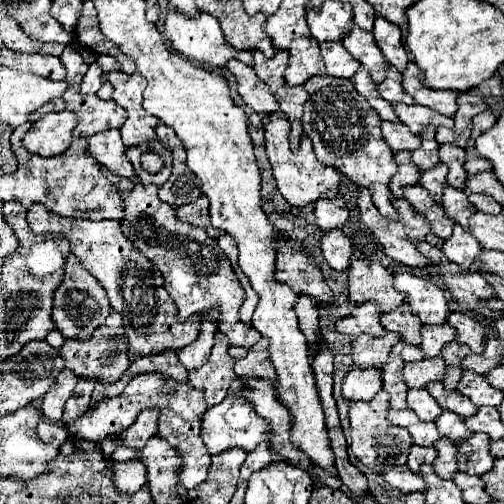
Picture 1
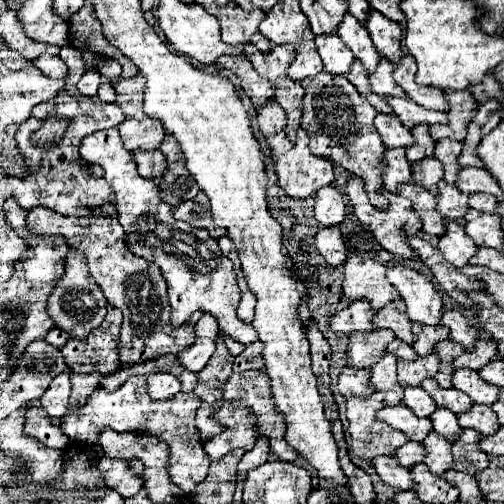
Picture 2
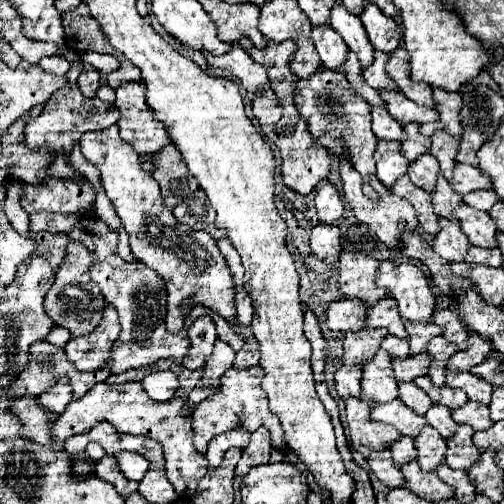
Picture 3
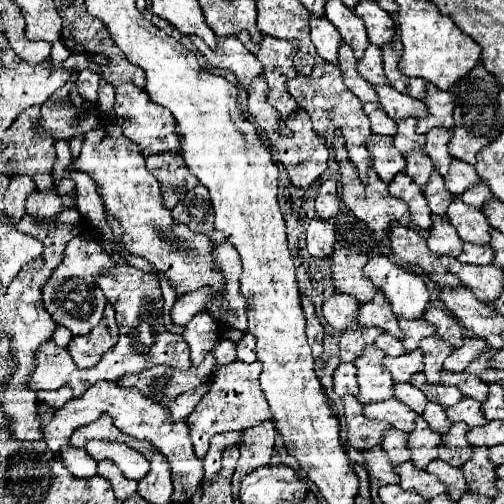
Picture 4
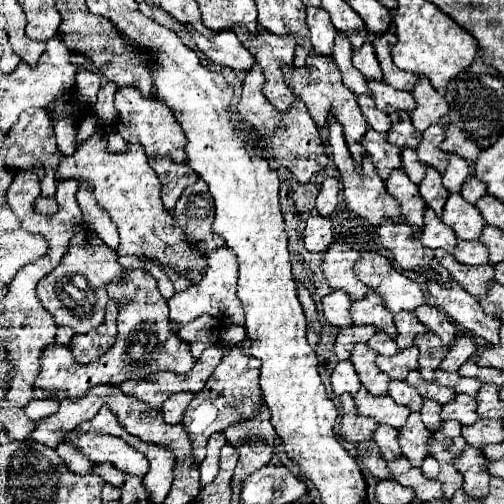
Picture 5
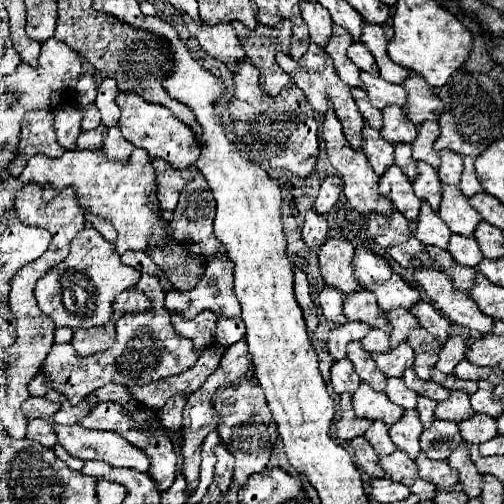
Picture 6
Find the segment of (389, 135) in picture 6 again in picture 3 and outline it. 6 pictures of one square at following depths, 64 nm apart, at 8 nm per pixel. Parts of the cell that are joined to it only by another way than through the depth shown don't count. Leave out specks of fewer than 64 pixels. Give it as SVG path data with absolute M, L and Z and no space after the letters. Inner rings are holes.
M406 124L404 126L404 134L408 136L408 140L404 140L400 144L400 148L408 160L414 160L418 154L428 152L428 148L430 148L430 138L422 136L418 132L418 128L420 128L420 124Z

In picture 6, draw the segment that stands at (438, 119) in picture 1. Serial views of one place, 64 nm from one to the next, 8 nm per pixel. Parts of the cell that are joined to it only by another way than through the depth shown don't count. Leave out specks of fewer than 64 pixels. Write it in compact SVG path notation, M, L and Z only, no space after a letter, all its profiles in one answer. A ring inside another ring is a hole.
M360 72L360 78L364 82L372 106L382 110L388 104L402 106L406 102L406 90L400 84L388 84L382 76L376 76L372 72Z

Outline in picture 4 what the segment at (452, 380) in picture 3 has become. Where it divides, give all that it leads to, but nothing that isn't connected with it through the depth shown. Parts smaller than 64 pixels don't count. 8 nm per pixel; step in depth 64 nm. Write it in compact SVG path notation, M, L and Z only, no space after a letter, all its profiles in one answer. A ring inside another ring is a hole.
M442 372L442 384L456 386L464 396L470 396L474 400L484 400L488 394L488 384L482 382L478 376L472 376L472 374Z

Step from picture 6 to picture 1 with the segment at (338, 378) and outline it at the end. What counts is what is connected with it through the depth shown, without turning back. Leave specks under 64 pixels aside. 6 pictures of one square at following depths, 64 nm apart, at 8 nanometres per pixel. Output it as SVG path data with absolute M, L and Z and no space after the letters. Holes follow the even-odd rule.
M352 368L342 384L342 396L346 400L372 400L382 390L378 368Z

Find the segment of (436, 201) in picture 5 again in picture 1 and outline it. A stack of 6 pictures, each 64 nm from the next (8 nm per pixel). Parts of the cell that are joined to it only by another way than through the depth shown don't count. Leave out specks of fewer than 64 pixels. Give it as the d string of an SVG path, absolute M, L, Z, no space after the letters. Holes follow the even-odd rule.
M446 184L444 194L442 194L442 208L448 218L452 218L454 222L458 222L460 226L464 226L468 230L468 218L472 216L474 208L462 190Z

